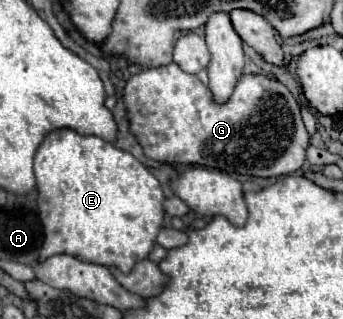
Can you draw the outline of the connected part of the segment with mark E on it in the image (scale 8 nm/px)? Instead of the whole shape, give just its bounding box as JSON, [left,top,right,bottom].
[34,130,164,274]

